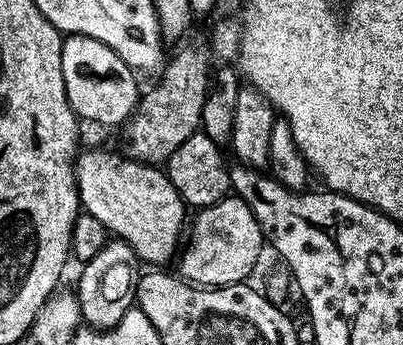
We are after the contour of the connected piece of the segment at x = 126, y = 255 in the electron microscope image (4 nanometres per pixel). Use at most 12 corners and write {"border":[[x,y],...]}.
{"border":[[107,243],[81,266],[76,296],[94,329],[136,305],[139,260]]}

